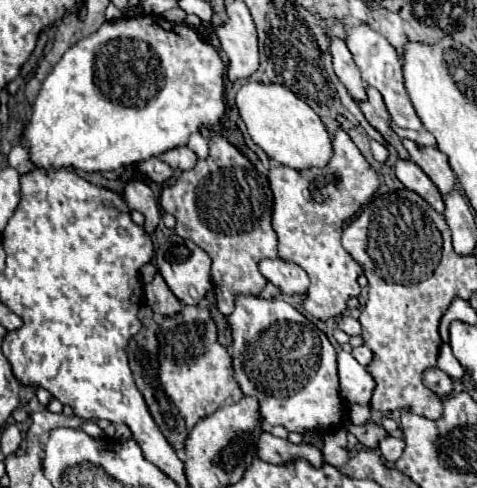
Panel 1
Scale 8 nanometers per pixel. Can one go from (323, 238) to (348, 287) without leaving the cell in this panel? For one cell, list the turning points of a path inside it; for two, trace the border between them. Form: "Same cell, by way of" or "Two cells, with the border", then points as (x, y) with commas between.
Same cell, by way of (332, 250)

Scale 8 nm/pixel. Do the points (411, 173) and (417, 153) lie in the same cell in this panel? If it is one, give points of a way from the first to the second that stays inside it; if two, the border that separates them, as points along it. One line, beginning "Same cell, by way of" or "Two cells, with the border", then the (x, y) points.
Two cells, with the border (411, 160), (430, 177), (432, 183), (436, 185), (443, 196)

